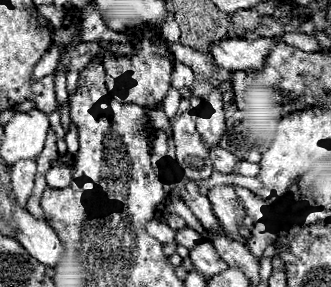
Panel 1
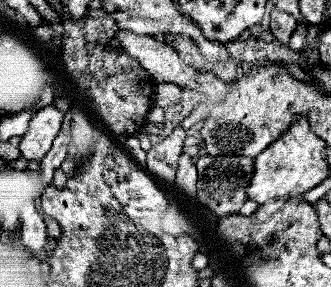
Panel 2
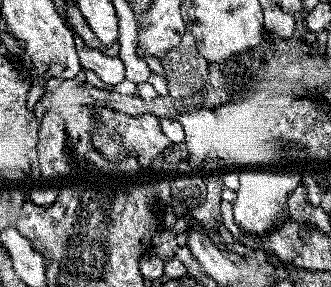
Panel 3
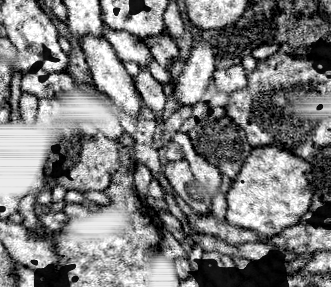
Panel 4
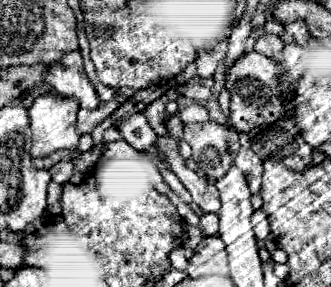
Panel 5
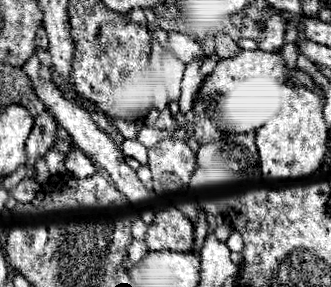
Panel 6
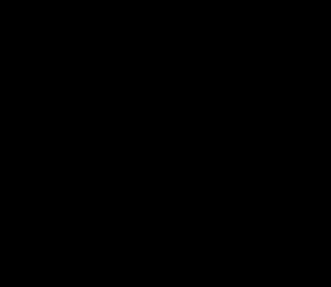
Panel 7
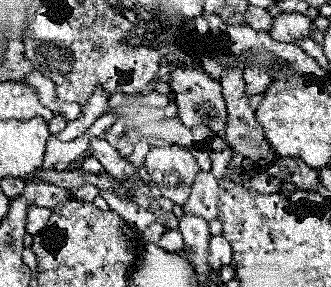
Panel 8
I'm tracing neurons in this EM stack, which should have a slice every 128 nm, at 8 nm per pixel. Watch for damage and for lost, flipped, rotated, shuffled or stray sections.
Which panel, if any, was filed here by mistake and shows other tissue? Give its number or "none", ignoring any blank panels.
none

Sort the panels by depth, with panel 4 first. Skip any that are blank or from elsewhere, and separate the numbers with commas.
4, 3, 1, 2, 6, 5, 8

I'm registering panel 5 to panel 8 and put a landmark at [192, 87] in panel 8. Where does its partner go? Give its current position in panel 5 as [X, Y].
[230, 62]

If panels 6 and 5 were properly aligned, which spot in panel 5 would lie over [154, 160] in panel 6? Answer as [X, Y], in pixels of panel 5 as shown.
[194, 137]

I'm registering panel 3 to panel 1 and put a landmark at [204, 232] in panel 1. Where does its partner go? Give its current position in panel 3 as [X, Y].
[189, 256]

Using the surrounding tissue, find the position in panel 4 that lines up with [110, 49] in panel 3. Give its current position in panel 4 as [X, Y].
[88, 20]

